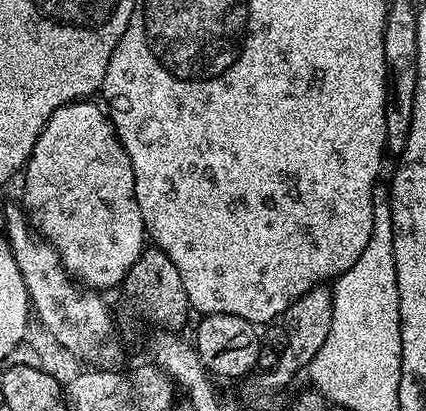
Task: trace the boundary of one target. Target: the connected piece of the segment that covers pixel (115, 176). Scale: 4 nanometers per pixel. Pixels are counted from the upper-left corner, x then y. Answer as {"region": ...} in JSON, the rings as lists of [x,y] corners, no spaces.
{"region":[[[93,100],[66,102],[65,105],[57,109],[47,119],[45,126],[41,129],[41,135],[37,137],[35,148],[23,167],[23,175],[25,174],[25,202],[23,201],[23,209],[29,219],[29,223],[37,231],[38,235],[46,238],[57,249],[61,257],[61,263],[65,265],[67,273],[76,279],[80,285],[94,292],[106,292],[105,290],[119,285],[120,282],[122,285],[128,279],[129,269],[134,266],[139,260],[139,256],[145,251],[147,235],[143,224],[143,216],[139,212],[139,200],[135,200],[135,172],[131,168],[131,160],[119,140],[117,130],[109,120],[108,113],[98,103],[97,106],[93,103]]]}

